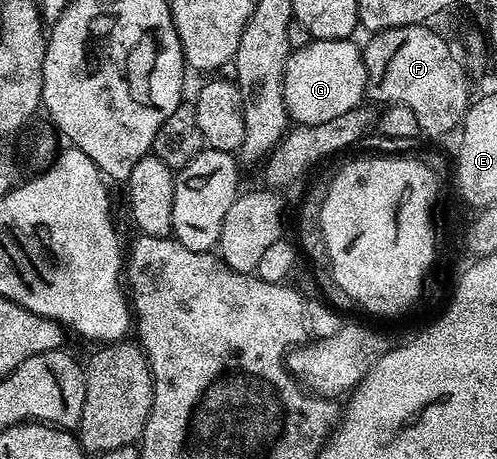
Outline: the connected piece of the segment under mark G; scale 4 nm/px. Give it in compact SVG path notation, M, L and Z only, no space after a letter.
M317 38L311 41L308 46L300 50L292 50L287 56L287 63L285 64L285 72L283 73L283 95L285 96L285 108L292 123L300 126L316 126L317 124L325 124L325 120L334 120L336 116L345 116L345 112L350 110L360 109L361 103L364 101L367 93L367 73L363 64L363 51L357 45L354 46L354 41L338 38L337 40L325 40L324 38Z

